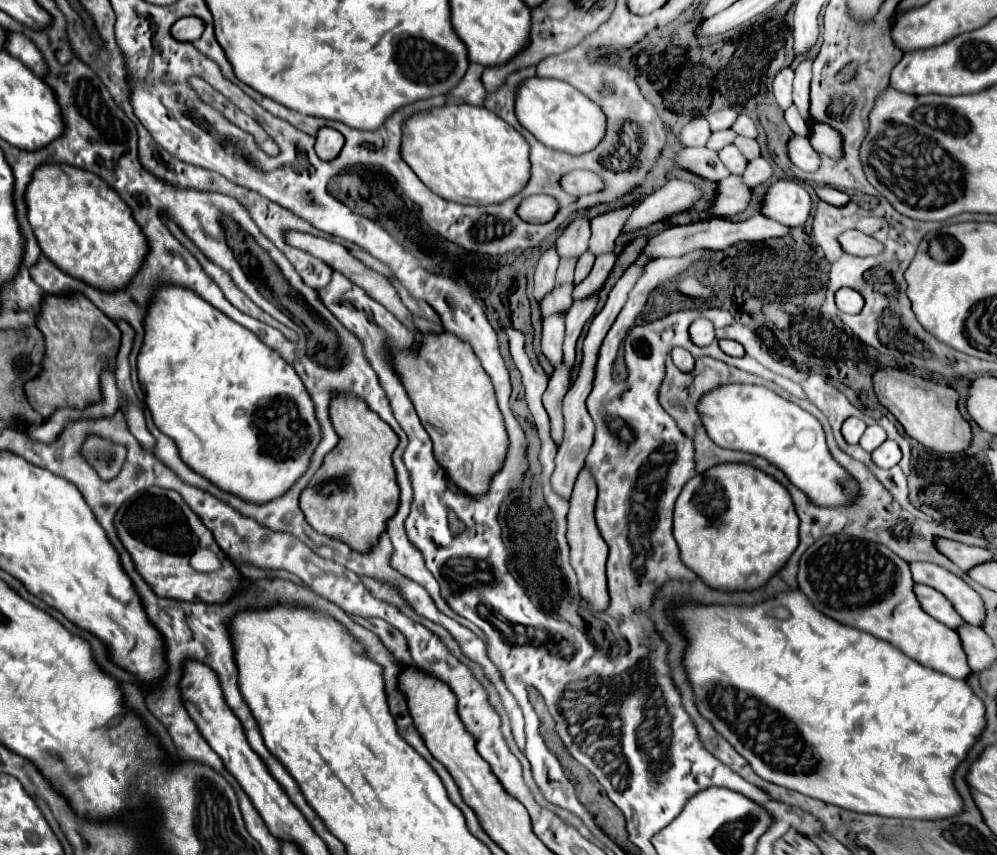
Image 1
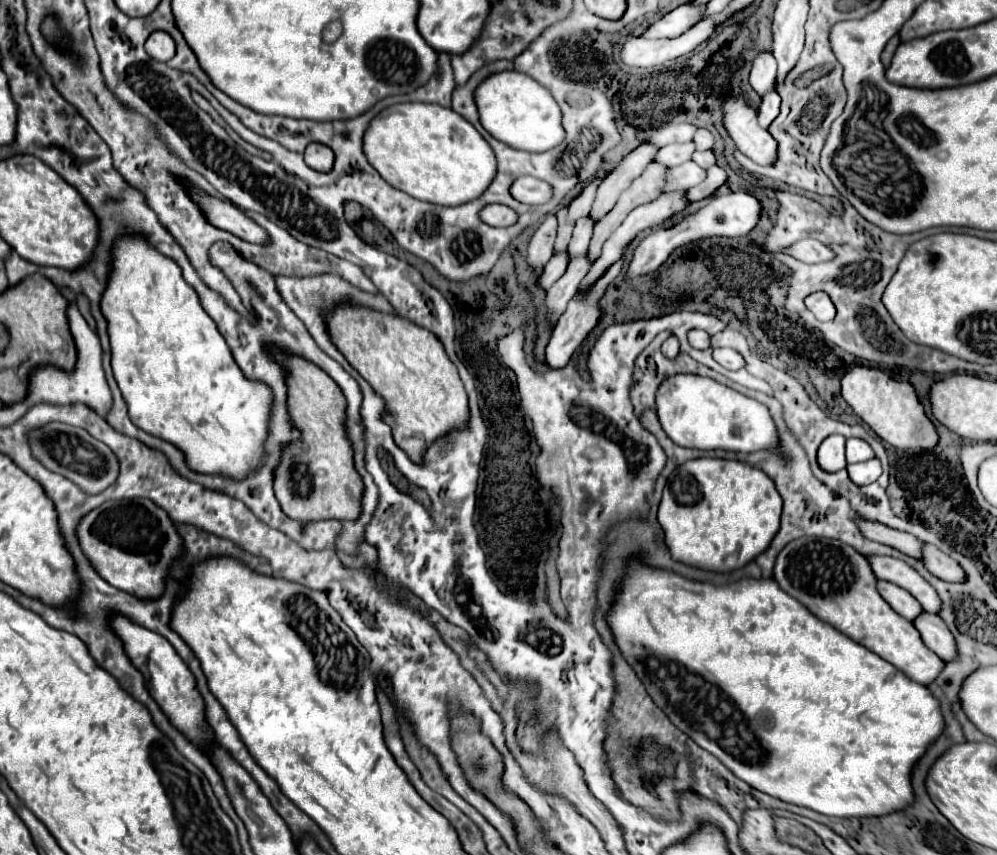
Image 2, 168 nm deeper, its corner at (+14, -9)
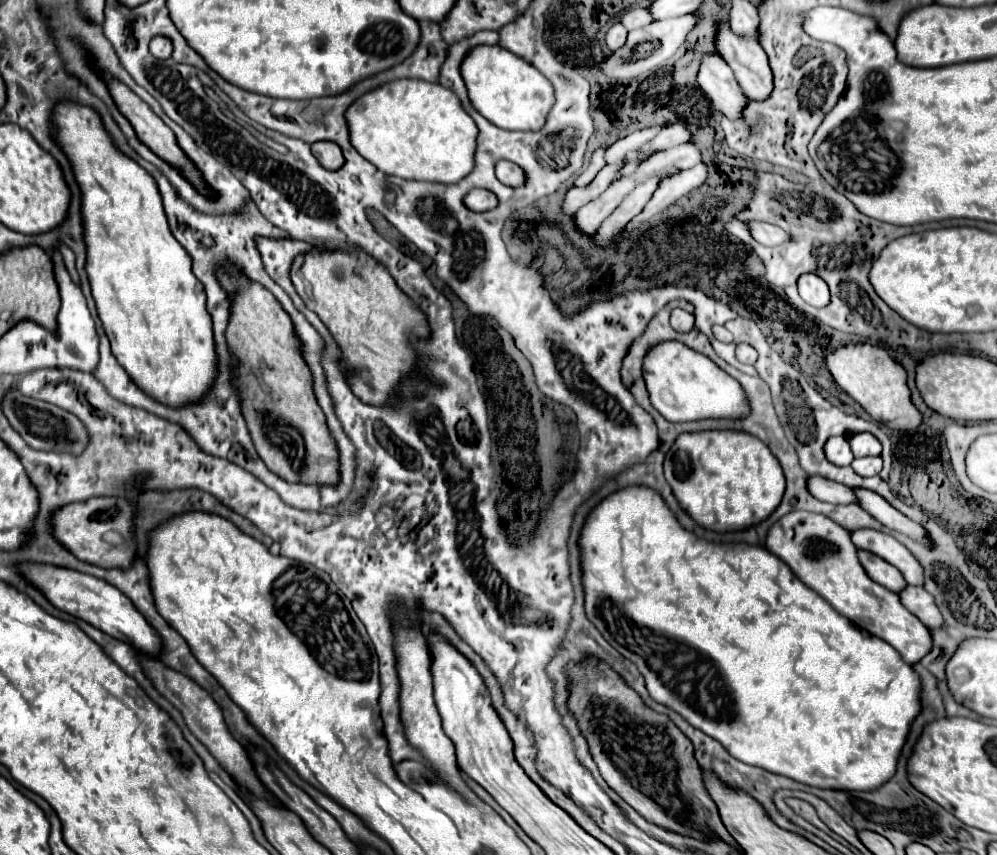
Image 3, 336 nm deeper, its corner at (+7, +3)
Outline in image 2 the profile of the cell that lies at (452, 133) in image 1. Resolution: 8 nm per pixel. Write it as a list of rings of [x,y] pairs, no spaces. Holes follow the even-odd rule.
[[[406,102],[374,116],[362,138],[370,166],[394,188],[432,204],[458,206],[480,196],[494,178],[494,152],[478,130],[452,108]]]

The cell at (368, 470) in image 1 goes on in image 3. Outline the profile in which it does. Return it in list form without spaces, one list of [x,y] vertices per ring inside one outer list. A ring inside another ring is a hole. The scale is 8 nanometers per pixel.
[[[219,272],[219,282],[233,294],[227,342],[241,364],[233,382],[241,392],[243,414],[257,454],[267,468],[283,480],[313,486],[339,484],[341,470],[337,444],[333,444],[325,414],[315,400],[313,374],[303,358],[301,340],[297,340],[289,314],[271,292],[237,272]]]

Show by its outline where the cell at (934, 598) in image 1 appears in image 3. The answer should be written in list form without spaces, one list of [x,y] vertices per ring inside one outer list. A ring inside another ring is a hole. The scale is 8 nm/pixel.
[[[859,550],[859,560],[861,560],[865,572],[869,574],[869,578],[875,580],[877,584],[885,586],[887,590],[897,594],[897,592],[901,592],[901,588],[907,588],[905,578],[901,576],[901,572],[895,566],[891,566],[889,562],[885,562],[883,558],[879,558],[871,552]]]

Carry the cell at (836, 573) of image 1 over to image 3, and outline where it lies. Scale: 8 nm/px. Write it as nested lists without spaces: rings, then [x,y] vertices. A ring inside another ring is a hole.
[[[803,510],[789,512],[769,530],[767,550],[779,556],[805,586],[823,596],[839,614],[847,616],[869,634],[889,642],[907,664],[913,666],[921,662],[929,654],[929,648],[933,648],[933,638],[925,624],[901,604],[897,594],[869,580],[865,568],[857,560],[857,546],[851,540],[851,532],[827,516]]]

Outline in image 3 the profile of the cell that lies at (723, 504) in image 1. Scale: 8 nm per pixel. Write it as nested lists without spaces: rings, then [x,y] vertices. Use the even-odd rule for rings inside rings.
[[[745,432],[681,434],[665,458],[665,480],[679,506],[701,528],[713,532],[741,532],[767,520],[785,494],[777,458]]]

